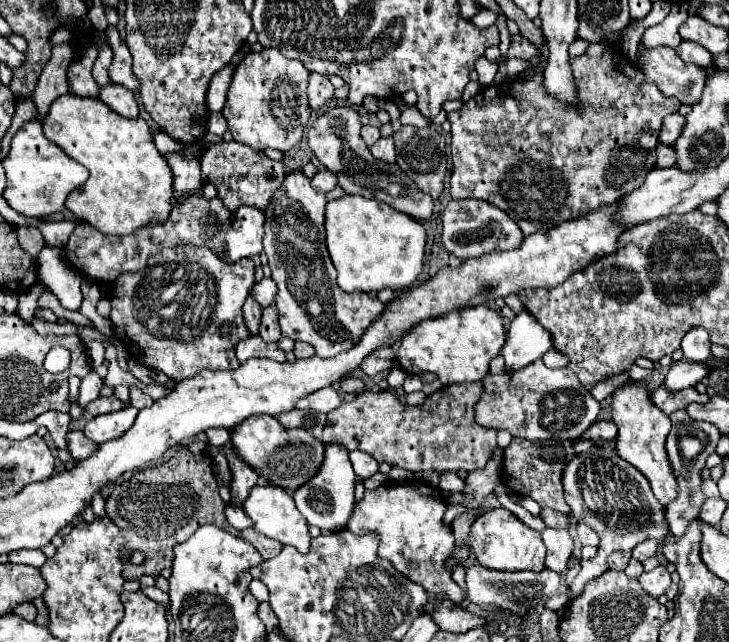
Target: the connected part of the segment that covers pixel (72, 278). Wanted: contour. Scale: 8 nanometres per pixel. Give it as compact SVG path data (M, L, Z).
M47 244L41 250L37 264L39 264L39 278L59 298L61 306L79 312L83 304L83 294L79 290L81 274L61 258L61 250Z

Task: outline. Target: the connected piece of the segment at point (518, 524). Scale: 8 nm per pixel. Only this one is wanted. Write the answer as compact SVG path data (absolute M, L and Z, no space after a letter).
M493 508L485 512L479 520L471 524L469 532L471 540L471 552L475 554L477 562L485 568L491 570L501 570L501 572L541 572L545 568L545 544L541 540L541 532L531 530L525 526L513 512L505 508Z

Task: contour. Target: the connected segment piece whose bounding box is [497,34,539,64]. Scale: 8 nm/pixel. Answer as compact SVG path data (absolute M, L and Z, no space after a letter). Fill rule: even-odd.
M517 34L517 36L513 36L513 38L511 38L511 48L509 48L507 56L501 56L501 58L497 60L497 64L505 62L507 58L523 58L523 60L533 60L533 58L537 56L537 52L539 52L539 48L537 48L533 42L529 42L523 34Z

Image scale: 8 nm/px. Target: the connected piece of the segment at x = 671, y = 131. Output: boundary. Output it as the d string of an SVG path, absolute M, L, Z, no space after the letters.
M679 112L675 114L669 114L663 122L663 130L661 130L661 142L663 144L673 144L679 136L681 136L681 130L685 126L685 116L681 116Z

